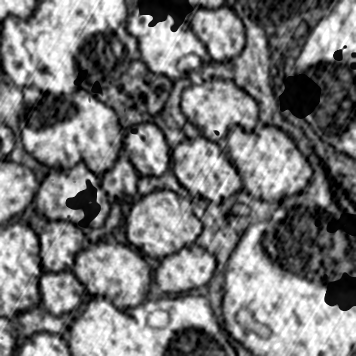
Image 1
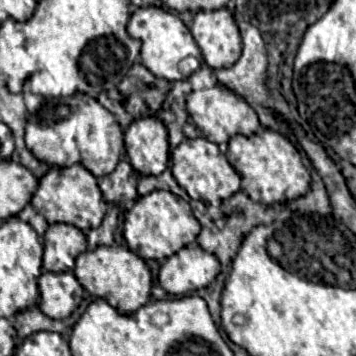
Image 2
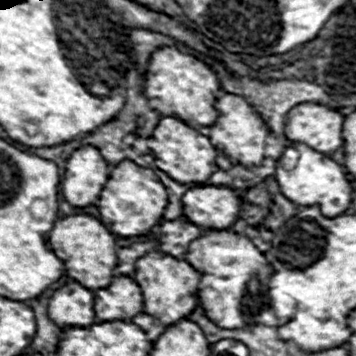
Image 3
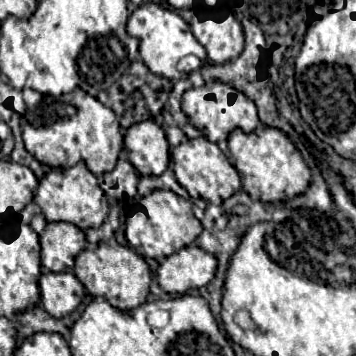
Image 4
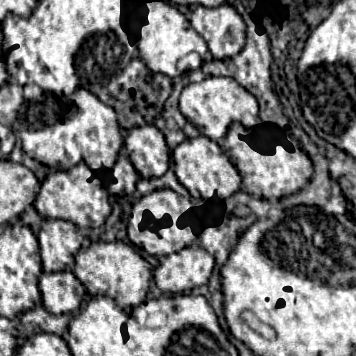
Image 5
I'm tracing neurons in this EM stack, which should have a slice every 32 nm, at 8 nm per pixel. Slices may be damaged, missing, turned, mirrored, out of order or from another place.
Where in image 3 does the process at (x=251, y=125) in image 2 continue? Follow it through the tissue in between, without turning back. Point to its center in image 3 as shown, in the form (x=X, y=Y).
(x=239, y=132)

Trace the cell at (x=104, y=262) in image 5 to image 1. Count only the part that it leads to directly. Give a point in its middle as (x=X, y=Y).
(x=109, y=270)

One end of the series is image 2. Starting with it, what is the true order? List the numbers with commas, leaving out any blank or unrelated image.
2, 3, 4, 1, 5

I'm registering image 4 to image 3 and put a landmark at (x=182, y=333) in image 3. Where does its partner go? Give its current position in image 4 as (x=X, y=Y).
(x=23, y=186)

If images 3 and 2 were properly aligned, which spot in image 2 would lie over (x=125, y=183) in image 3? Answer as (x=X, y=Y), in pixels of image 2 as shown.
(x=177, y=230)

